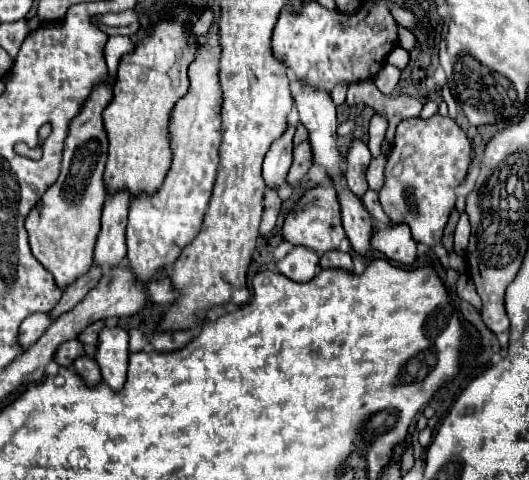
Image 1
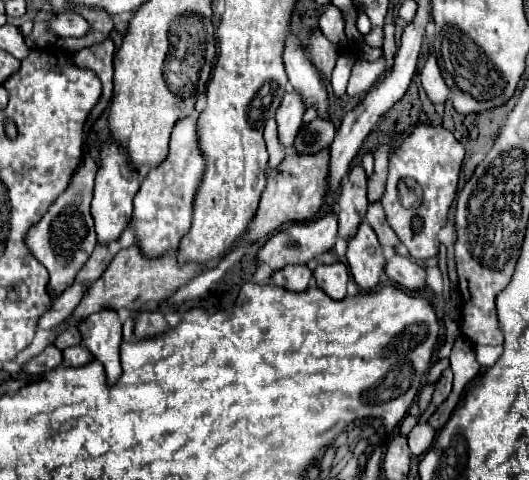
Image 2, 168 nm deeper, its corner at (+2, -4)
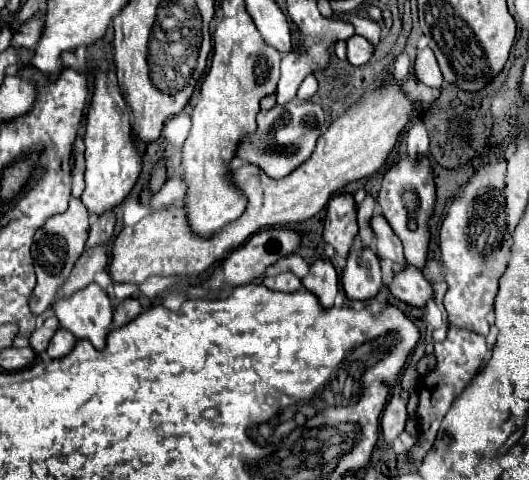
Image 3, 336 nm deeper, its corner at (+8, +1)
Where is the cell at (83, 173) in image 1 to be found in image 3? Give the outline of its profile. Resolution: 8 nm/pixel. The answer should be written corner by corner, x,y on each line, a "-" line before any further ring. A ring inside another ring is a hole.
71,199
69,209
65,213
49,217
45,221
45,225
41,229
37,229
37,233
33,237
33,249
31,249
31,255
35,261
35,273
37,273
37,287
33,289
35,299
31,299
31,303
29,303
37,315
41,315
55,301
57,289
69,277
73,265
85,251
87,233
89,233
89,213
87,213
85,205
81,205
79,199

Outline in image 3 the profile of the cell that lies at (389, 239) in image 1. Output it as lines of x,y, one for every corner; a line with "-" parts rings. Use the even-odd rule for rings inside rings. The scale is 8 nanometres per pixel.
411,265
393,275
389,291
397,299
401,299
409,305
415,305
415,307
423,307
433,297
431,283
423,277
423,271
417,267
411,267

